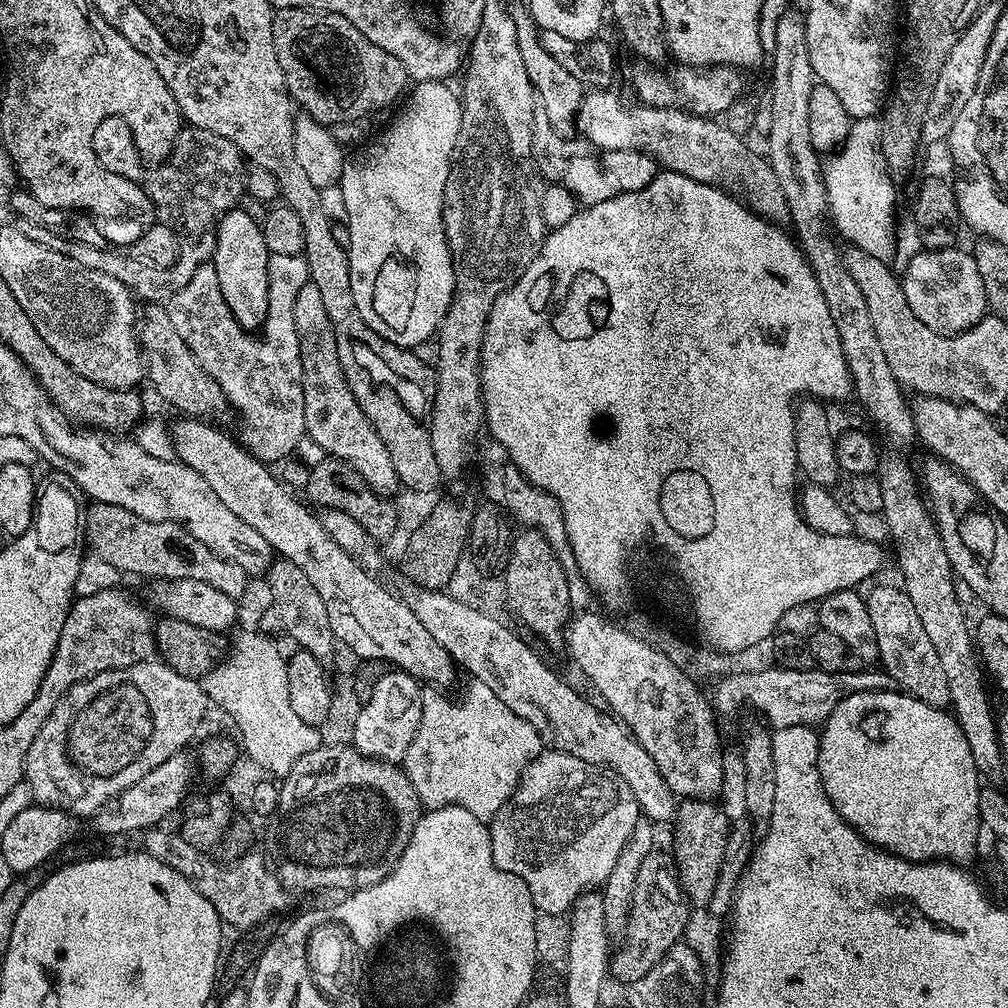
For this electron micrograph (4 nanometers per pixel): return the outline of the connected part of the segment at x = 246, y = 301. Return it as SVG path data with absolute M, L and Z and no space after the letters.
M240 206L229 208L216 229L216 252L211 258L214 270L218 274L218 286L230 314L245 330L263 329L268 309L268 258L264 230L259 219L256 220Z

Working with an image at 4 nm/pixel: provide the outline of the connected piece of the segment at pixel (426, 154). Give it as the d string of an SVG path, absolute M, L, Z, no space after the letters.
M421 80L419 83L415 85L411 89L410 95L403 101L404 109L401 110L400 113L396 116L396 121L393 122L392 125L389 126L388 129L385 130L384 133L381 134L380 137L377 138L373 144L368 144L365 146L361 152L356 152L347 157L344 161L344 168L340 172L340 179L338 181L338 187L342 190L342 198L346 202L346 214L344 215L344 220L346 221L346 225L348 224L348 240L346 236L346 247L348 250L348 261L350 262L350 290L354 290L354 302L358 306L358 310L362 314L362 318L372 329L378 333L382 338L386 338L390 342L394 342L400 348L411 348L415 349L417 347L416 344L420 344L423 340L431 341L433 337L435 337L440 323L442 322L442 318L446 314L446 310L450 310L450 302L452 301L452 295L454 294L454 278L456 277L456 271L454 270L454 266L452 265L452 255L450 254L450 250L448 249L448 239L446 238L446 234L444 233L444 223L442 222L442 210L444 209L444 191L446 190L446 178L448 177L448 167L452 165L452 155L456 153L456 139L458 138L458 134L460 133L460 127L462 126L462 100L458 95L457 89L456 92L452 88L447 88L449 85L442 80Z

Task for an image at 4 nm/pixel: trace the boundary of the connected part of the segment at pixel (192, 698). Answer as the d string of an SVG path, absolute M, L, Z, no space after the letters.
M156 658L144 660L134 666L103 672L94 678L78 682L62 697L58 702L58 706L54 706L50 718L46 718L42 730L38 730L38 738L34 738L34 746L30 746L30 754L26 754L24 780L28 785L28 789L32 791L33 801L37 805L46 808L59 808L60 811L69 813L73 817L91 817L92 813L101 808L110 798L114 798L122 790L134 786L134 782L138 782L138 778L142 778L142 774L150 774L150 770L154 770L154 766L162 766L162 762L166 762L166 758L170 758L174 753L187 749L189 747L187 744L191 742L192 735L196 732L196 727L203 722L208 708L210 709L208 695L204 693L203 687L197 681L178 674L169 664L165 664Z

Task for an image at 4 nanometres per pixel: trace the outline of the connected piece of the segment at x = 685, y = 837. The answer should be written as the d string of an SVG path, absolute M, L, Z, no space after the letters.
M684 798L679 801L672 832L670 855L676 865L676 874L680 878L680 887L693 909L707 909L714 886L722 867L730 816L720 808L715 808L712 800L694 800Z

